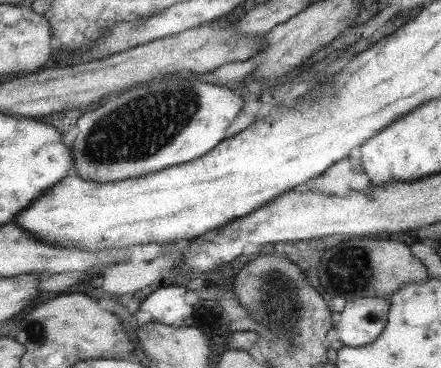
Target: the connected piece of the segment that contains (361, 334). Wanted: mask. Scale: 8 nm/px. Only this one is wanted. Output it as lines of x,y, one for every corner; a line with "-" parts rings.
380,297
346,301
335,325
337,346
362,347
374,342
385,329
389,302

